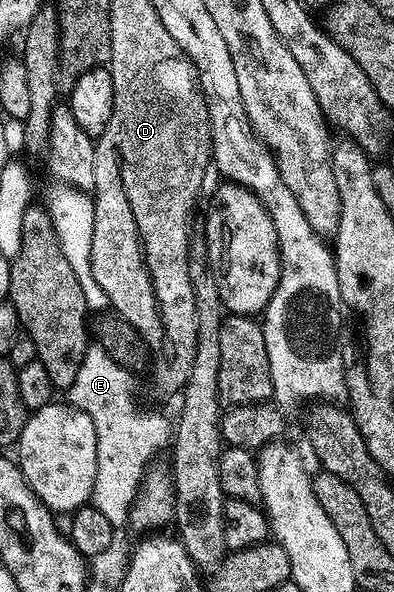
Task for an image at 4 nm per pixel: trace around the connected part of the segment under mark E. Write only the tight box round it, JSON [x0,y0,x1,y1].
[67,345,171,528]

